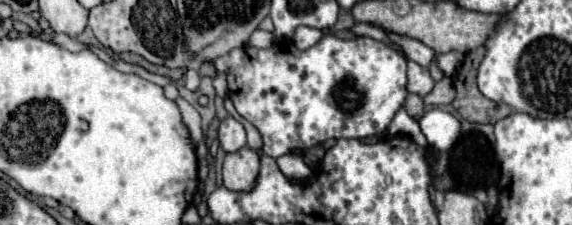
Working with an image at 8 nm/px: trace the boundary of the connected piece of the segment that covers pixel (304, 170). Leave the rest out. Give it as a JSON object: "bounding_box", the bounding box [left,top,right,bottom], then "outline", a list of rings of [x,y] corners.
{"bounding_box":[276,153,312,181],"outline":[[[288,153],[288,155],[282,155],[276,159],[278,161],[278,167],[280,171],[288,177],[288,179],[294,179],[294,181],[304,181],[312,175],[312,169],[302,161],[300,155],[296,153]]]}

